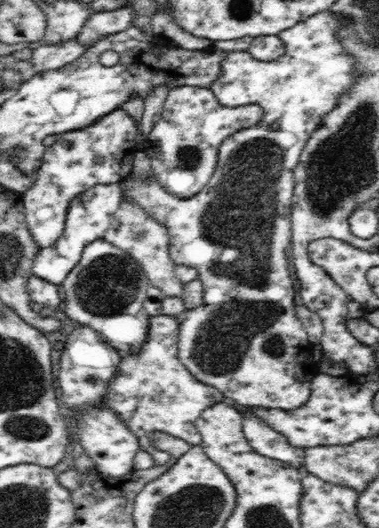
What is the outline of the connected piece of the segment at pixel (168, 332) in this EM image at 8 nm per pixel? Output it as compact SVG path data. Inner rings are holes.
M168 315L150 317L147 340L142 349L135 353L121 353L121 361L116 377L108 384L108 392L101 397L101 404L115 412L119 420L135 434L140 448L151 455L153 465L167 467L170 456L150 445L147 433L162 431L186 441L191 447L200 445L202 437L196 428L196 420L201 412L212 405L226 401L223 393L212 386L198 381L179 361L178 355L179 321Z

